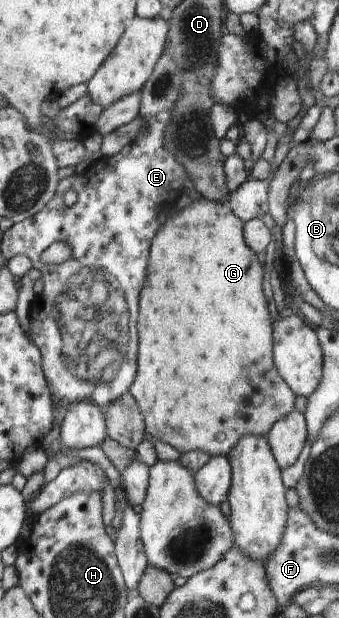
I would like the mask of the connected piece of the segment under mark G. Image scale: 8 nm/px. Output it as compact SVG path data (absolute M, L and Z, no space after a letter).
M196 195L193 203L177 212L171 220L168 220L158 230L156 237L151 243L149 264L147 267L147 278L142 288L139 299L139 320L137 330L139 335L137 353L137 375L135 382L131 385L132 397L139 402L140 413L147 424L147 432L160 442L168 443L179 453L190 451L202 451L210 457L228 456L230 450L236 446L238 440L247 435L256 437L268 436L268 432L279 421L281 417L287 416L295 411L295 395L288 384L278 374L272 358L272 326L270 326L270 312L262 288L262 264L258 262L256 254L247 245L244 236L244 223L241 218L228 206L228 200L222 203L208 201Z

